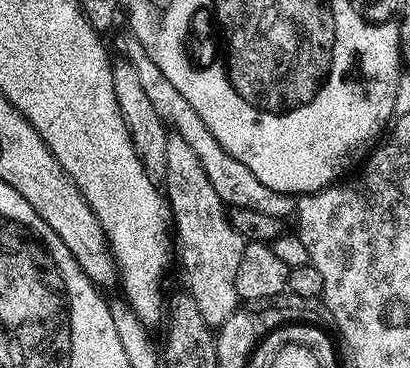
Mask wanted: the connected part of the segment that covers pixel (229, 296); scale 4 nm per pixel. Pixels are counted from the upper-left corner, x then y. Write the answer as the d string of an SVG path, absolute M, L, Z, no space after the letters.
M176 132L170 133L166 140L164 174L163 193L173 214L175 254L178 259L181 257L181 266L185 269L184 289L195 300L206 325L220 328L227 316L239 308L235 272L243 258L246 238L232 226L230 211L219 192L215 192L215 184L207 180L199 156L195 156L191 144Z

